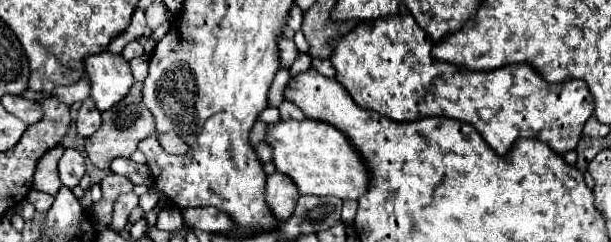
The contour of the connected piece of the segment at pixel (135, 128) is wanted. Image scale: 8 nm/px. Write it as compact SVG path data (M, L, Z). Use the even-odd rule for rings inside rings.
M135 81L127 97L103 113L103 123L99 131L85 139L85 151L95 167L107 169L115 157L131 157L131 153L137 149L137 143L155 133L155 119L141 101L141 87L143 83Z

